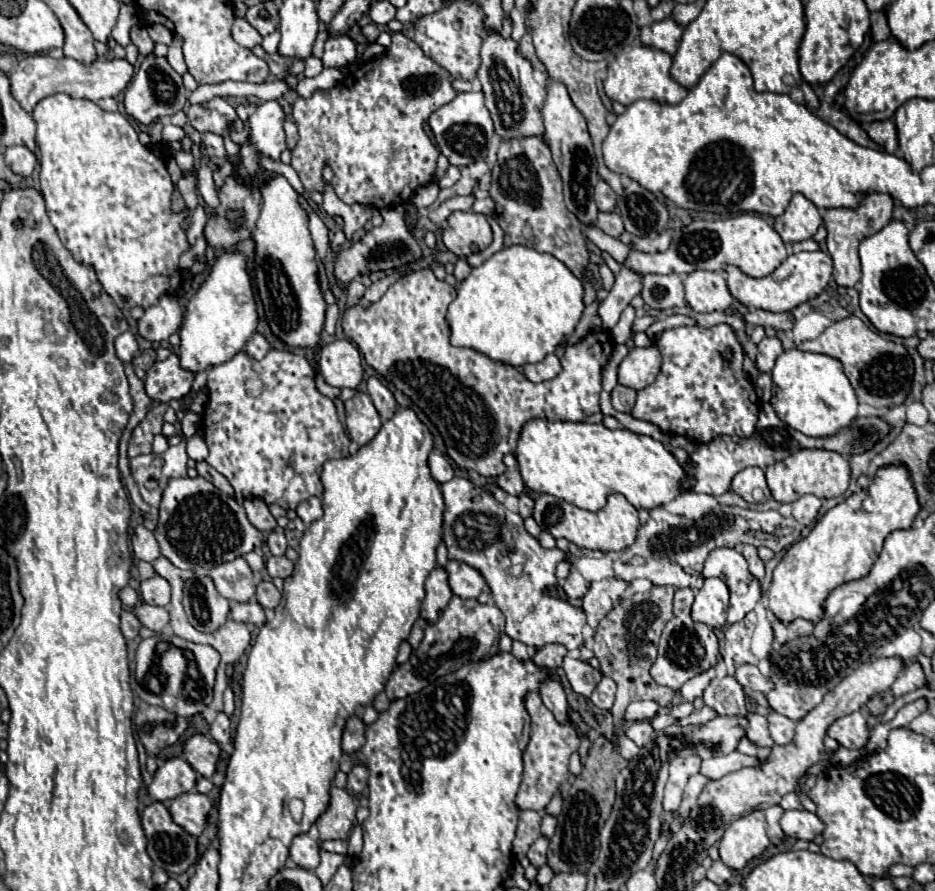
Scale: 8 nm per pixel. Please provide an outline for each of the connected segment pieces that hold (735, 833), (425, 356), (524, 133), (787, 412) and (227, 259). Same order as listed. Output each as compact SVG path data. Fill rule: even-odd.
M775 805L763 811L753 811L733 821L725 829L723 839L719 841L721 861L731 869L743 869L749 859L759 857L769 845L781 843L783 841L783 831L779 827L781 815L783 809ZM769 823L775 823L775 827L769 829Z
M419 269L401 281L393 283L387 293L369 307L353 305L343 311L343 333L359 347L369 367L373 367L383 379L393 383L403 391L439 429L447 455L461 467L473 469L483 477L497 477L505 471L501 457L509 453L509 427L521 427L531 419L545 421L585 421L585 417L599 411L599 393L601 393L601 369L607 363L603 347L613 347L611 339L605 335L609 331L593 331L585 335L577 345L567 345L563 353L563 371L549 381L531 383L519 369L491 361L487 355L453 347L449 343L449 327L445 323L445 311L449 303L457 297L453 285L439 281L431 269Z
M489 35L483 37L483 49L481 49L481 67L477 73L479 81L483 83L485 93L485 105L491 113L495 133L501 139L521 139L521 137L541 137L545 135L543 127L543 103L547 97L545 87L539 87L533 79L533 69L527 59L523 59L517 53L517 43L513 39L503 39L501 35Z
M797 347L783 351L773 367L771 405L779 419L809 437L835 435L857 417L857 395L843 373L841 361L829 355L807 353Z
M223 253L211 265L211 271L189 301L183 325L179 329L179 363L189 373L205 371L207 367L221 365L237 355L247 339L255 333L257 327L257 309L253 301L251 281L245 269L245 257L239 253Z

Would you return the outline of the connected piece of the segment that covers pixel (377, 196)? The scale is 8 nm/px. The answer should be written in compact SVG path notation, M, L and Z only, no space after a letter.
M395 33L391 47L381 57L361 65L361 71L357 69L347 79L343 79L343 83L329 91L317 91L309 99L295 99L293 119L299 127L299 143L291 151L291 167L297 171L303 187L313 193L323 191L321 169L325 163L329 163L335 173L331 185L337 197L347 205L361 203L385 209L407 203L417 187L433 181L439 157L437 147L425 131L425 123L437 107L449 103L455 95L457 91L451 87L451 75L425 57L417 43L413 43L403 33Z

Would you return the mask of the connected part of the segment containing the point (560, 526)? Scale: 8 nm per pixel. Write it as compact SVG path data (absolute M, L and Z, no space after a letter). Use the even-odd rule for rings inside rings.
M619 493L609 495L607 505L595 513L579 509L571 503L565 503L563 499L557 499L553 495L541 495L535 501L533 509L533 519L537 525L551 533L555 539L565 537L571 543L575 543L581 549L591 549L591 551L623 551L633 545L637 537L637 527L639 527L639 517L637 509Z

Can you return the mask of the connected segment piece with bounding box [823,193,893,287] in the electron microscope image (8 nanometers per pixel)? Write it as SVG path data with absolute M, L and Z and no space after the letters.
M873 193L867 195L859 209L827 209L823 213L825 229L827 229L827 249L833 259L833 279L841 287L855 287L861 279L861 263L859 263L859 253L857 247L865 237L875 235L881 231L889 221L891 221L891 209L893 209L893 199L887 193Z

